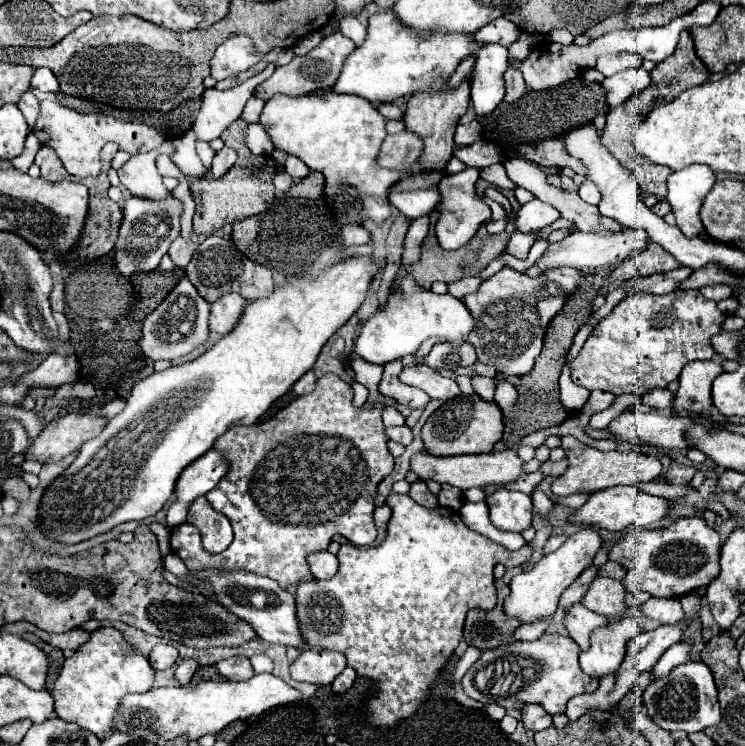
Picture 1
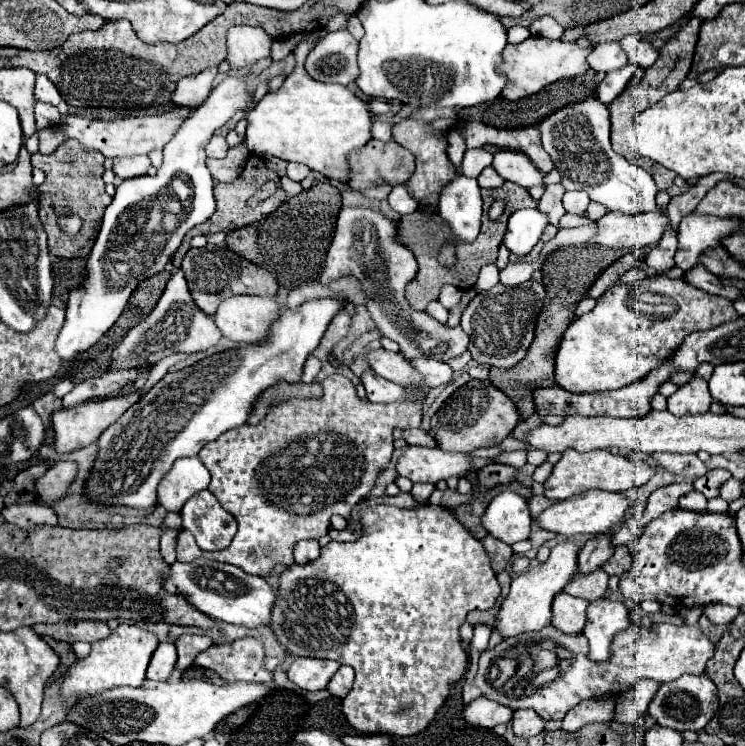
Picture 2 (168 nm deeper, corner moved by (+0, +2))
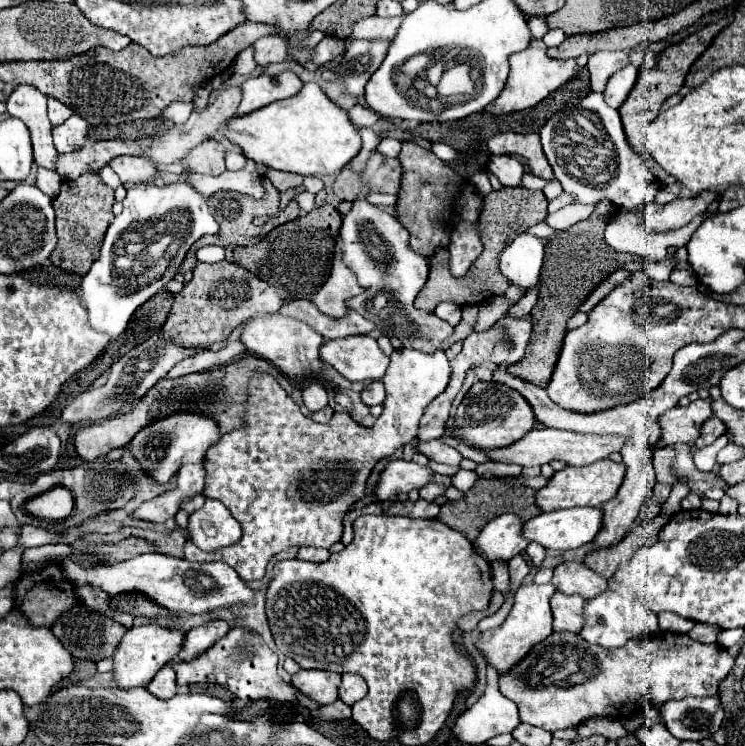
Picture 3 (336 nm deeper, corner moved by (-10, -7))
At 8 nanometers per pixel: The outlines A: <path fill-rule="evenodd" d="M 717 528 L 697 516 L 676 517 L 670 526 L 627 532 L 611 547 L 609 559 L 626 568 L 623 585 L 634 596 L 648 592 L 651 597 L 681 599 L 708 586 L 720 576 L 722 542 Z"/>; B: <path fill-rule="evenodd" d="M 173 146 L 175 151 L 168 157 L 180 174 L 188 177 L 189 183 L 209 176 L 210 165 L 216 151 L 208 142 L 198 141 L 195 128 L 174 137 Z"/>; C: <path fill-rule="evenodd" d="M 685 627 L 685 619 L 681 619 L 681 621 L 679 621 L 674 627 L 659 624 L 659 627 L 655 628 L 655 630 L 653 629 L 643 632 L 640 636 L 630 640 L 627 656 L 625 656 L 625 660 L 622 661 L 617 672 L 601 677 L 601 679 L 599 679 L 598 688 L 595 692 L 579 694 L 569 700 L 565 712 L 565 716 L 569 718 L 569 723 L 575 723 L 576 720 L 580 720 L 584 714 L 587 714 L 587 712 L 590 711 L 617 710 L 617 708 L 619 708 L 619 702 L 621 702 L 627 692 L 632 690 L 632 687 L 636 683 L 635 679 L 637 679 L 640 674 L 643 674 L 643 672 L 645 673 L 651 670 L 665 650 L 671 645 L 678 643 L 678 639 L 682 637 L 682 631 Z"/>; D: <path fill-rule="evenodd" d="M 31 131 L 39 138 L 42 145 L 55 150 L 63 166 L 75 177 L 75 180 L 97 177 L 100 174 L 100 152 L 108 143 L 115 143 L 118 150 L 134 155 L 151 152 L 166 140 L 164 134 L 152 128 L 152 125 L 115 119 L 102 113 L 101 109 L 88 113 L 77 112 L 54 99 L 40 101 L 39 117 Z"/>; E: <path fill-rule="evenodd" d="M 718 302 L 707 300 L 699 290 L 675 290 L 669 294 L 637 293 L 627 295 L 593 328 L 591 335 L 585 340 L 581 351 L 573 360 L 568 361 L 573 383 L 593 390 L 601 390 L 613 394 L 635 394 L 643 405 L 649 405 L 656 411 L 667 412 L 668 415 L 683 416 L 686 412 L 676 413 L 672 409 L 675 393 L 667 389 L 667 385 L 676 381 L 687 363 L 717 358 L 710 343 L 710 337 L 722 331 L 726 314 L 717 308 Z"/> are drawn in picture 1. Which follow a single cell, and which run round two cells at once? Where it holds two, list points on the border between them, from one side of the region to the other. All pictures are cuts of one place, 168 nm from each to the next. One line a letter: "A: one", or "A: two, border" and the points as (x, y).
A: one
B: two, border (198, 141), (195, 144), (196, 153), (208, 169)
C: one
D: one
E: two, border (666, 388), (653, 388), (639, 396)

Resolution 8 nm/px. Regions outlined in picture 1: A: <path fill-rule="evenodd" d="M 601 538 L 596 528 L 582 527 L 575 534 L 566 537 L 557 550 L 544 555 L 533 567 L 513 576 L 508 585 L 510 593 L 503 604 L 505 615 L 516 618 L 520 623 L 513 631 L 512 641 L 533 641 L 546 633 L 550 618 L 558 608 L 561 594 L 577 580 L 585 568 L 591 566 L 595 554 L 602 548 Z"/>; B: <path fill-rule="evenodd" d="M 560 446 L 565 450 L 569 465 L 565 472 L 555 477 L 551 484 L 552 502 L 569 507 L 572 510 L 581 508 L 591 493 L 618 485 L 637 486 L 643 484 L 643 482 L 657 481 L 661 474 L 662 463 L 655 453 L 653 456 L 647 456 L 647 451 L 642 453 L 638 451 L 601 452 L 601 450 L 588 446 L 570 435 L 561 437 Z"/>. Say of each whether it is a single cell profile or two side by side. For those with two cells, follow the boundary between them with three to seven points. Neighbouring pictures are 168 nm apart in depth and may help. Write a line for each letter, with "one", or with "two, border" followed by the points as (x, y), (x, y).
A: two, border (549, 619), (538, 619), (532, 623), (520, 624)
B: two, border (553, 494), (562, 496), (579, 491), (586, 491), (589, 494)

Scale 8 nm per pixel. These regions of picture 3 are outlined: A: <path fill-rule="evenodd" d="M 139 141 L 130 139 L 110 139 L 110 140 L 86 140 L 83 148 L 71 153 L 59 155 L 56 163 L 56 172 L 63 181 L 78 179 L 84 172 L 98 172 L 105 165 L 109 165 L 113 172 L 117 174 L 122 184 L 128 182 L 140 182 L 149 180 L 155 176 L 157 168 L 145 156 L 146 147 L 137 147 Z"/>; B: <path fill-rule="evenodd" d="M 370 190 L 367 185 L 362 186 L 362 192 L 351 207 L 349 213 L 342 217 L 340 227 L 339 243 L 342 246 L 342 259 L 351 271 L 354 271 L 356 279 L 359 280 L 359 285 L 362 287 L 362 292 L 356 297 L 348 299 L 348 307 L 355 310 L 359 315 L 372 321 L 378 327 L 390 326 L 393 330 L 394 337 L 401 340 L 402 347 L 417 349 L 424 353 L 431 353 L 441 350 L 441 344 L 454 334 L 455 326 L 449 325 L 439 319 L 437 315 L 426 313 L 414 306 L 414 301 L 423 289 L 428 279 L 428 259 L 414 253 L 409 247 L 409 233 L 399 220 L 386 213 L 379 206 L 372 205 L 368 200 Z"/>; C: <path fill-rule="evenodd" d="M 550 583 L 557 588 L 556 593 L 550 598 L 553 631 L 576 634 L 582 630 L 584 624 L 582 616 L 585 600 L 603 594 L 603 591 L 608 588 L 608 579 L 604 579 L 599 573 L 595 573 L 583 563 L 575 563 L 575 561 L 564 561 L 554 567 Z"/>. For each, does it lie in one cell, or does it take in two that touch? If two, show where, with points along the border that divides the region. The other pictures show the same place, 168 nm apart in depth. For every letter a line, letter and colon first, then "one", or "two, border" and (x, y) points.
A: two, border (144, 155), (119, 155), (107, 163)
B: one
C: two, border (557, 591), (582, 596), (585, 599)

